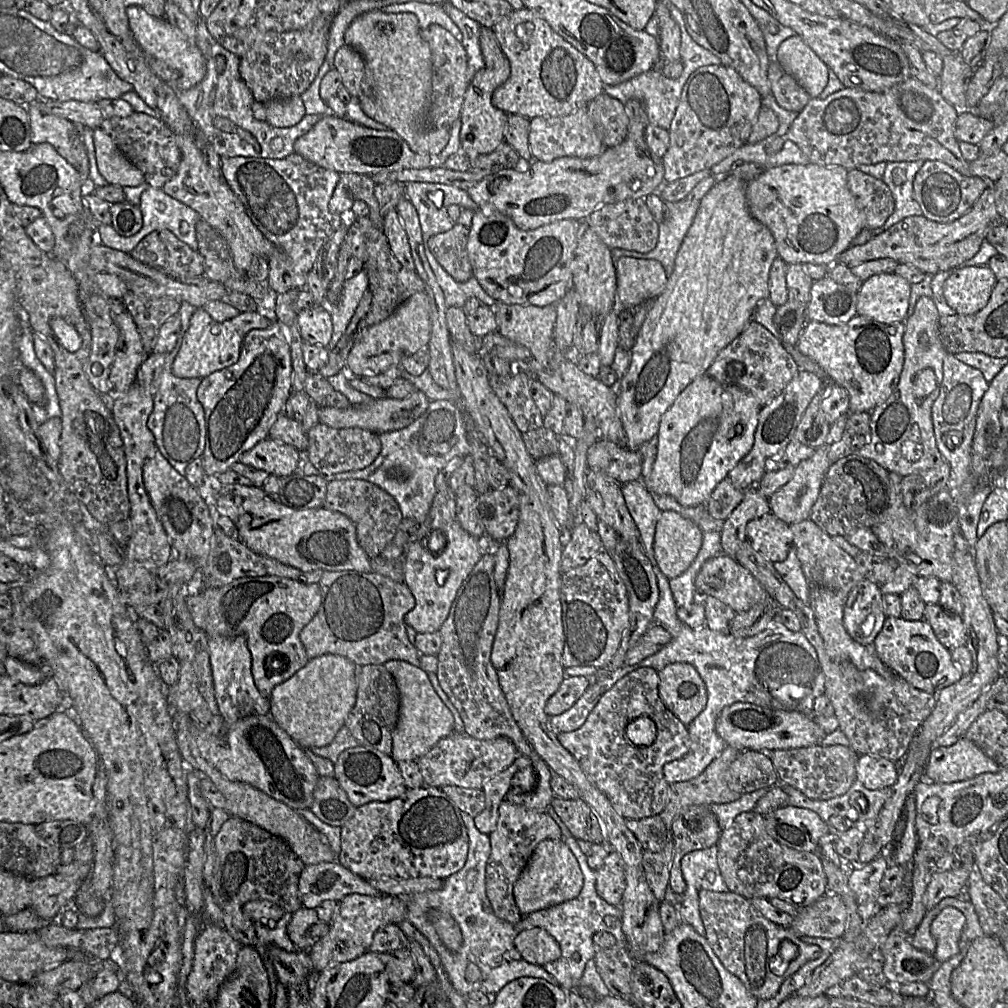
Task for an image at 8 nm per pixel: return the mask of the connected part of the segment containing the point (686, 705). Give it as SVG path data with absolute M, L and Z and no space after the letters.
M677 662L658 672L658 692L665 706L685 725L689 725L705 708L706 685L689 663Z

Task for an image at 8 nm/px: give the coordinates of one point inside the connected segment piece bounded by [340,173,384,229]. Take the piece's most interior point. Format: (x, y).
(361, 186)

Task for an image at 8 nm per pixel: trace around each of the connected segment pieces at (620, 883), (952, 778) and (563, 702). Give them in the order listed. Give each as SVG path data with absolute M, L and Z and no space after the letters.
M611 849L601 867L596 870L596 888L605 901L620 907L626 889L626 871L618 852Z
M965 736L951 746L934 746L929 754L924 779L953 783L983 773L995 773L1001 766Z
M566 676L558 690L548 699L545 712L549 716L559 715L570 709L591 684L585 676Z

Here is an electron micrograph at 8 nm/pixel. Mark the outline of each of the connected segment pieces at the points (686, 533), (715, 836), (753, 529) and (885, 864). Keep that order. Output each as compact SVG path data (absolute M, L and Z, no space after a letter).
M671 510L662 511L655 531L654 555L669 579L683 574L702 546L704 532L692 521Z
M709 805L691 806L671 825L673 861L670 868L669 888L684 893L686 883L681 871L681 860L689 852L703 850L718 844L721 829Z
M768 513L746 526L747 540L772 563L784 561L793 547L793 532L786 522Z
M881 855L868 864L848 870L848 884L863 917L868 918L877 909L877 897L882 890L881 881L889 866L888 857Z

